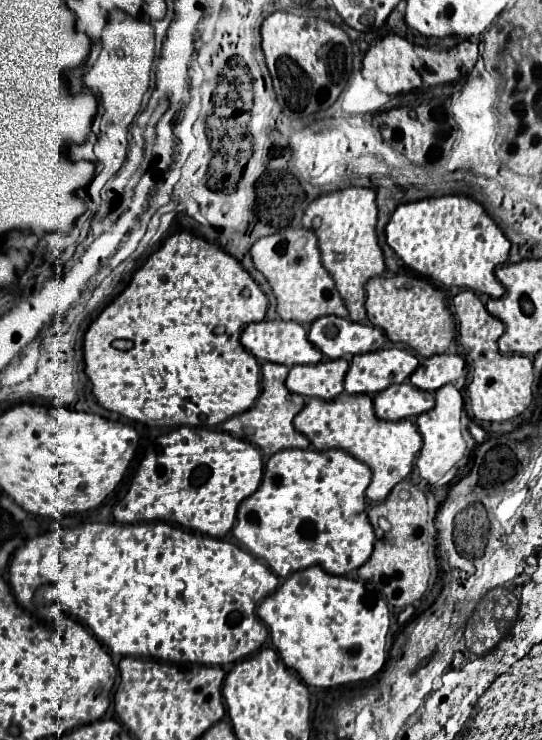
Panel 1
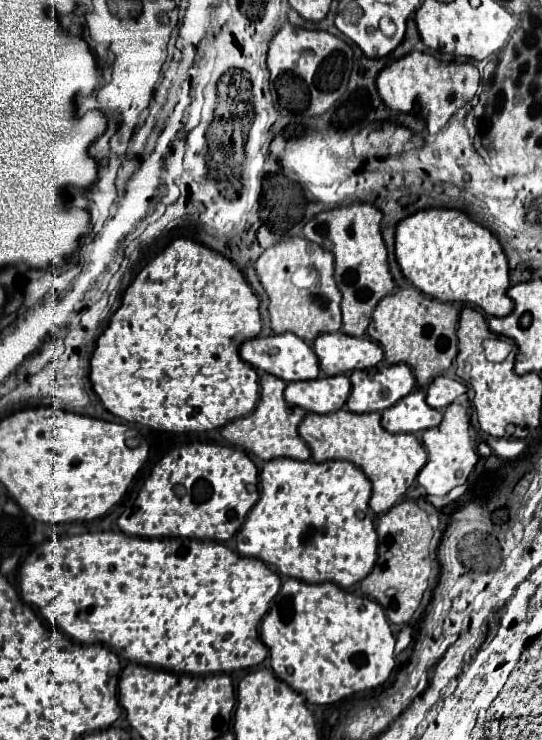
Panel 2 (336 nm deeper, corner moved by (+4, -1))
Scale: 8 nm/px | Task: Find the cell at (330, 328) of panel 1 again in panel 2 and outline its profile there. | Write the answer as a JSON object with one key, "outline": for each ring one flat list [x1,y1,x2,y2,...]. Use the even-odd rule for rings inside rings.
{"outline":[[344,332,322,334,314,340,314,352,326,376,368,370,380,364,382,348,370,338,352,338]]}

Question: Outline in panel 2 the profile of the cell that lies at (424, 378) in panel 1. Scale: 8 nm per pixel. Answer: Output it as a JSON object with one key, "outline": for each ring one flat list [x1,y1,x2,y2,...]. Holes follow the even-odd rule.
{"outline":[[438,376,430,382,430,386,426,388,426,400,432,408,446,408,450,406,460,394,464,394,468,388,466,384,446,378,446,376]]}

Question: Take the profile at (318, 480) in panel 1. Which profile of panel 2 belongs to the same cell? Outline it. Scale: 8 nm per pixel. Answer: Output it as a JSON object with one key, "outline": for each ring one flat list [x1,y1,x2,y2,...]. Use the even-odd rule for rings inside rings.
{"outline":[[292,458,270,460,260,472,260,500,248,512,244,526,236,534,238,552,242,556,264,560,280,574,302,582,336,582,340,588,350,588,370,574,378,558,378,536,368,506,370,496,370,480,350,462,300,462]]}

